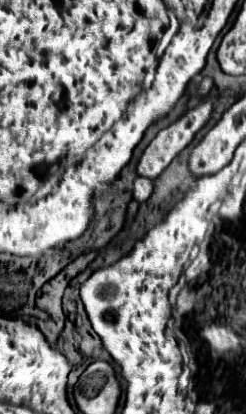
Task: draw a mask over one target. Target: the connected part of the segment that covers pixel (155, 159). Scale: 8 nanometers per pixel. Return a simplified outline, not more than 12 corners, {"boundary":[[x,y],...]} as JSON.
{"boundary":[[206,99],[158,131],[138,175],[156,179],[208,123]]}

